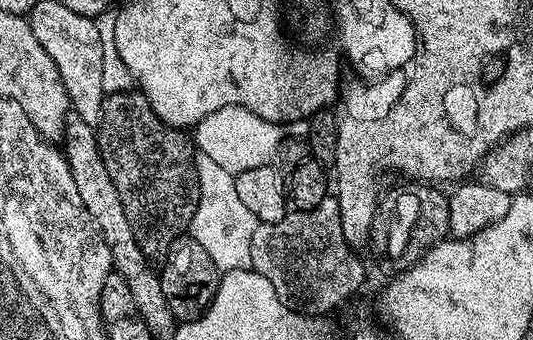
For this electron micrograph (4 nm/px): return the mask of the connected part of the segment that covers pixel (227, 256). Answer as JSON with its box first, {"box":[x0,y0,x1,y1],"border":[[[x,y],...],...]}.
{"box":[188,152,259,271],"border":[[[200,152],[194,154],[194,170],[198,176],[198,205],[194,208],[188,223],[188,233],[208,251],[212,263],[220,271],[231,269],[250,269],[252,263],[252,235],[256,235],[259,222],[248,207],[244,207],[236,192],[235,174],[224,171],[220,163],[208,159]]]}

